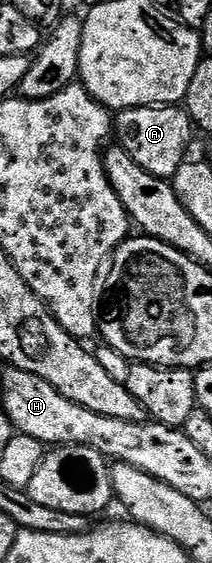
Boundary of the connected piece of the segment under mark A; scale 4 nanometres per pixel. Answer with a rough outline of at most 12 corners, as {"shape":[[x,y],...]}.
{"shape":[[182,106],[114,116],[118,146],[171,181],[193,128]]}

